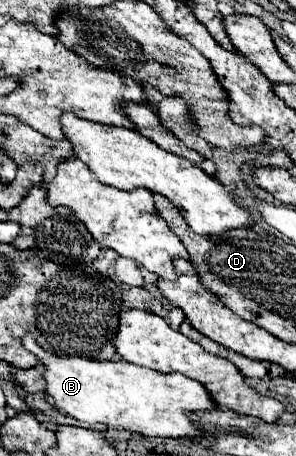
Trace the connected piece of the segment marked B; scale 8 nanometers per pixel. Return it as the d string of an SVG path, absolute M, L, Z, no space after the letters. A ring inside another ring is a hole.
M24 335L22 343L28 351L32 351L42 365L46 365L46 395L52 397L52 405L58 407L60 413L70 415L78 421L86 423L106 423L114 429L126 429L130 433L140 433L148 437L172 437L172 439L182 439L182 437L200 437L200 435L220 435L220 433L234 433L234 429L226 427L202 427L196 425L190 419L190 413L198 411L212 411L218 405L210 399L210 393L200 387L198 381L192 381L190 377L182 373L158 373L152 369L144 369L134 363L126 361L90 361L84 357L56 357L46 353L38 343L34 341L32 335Z

